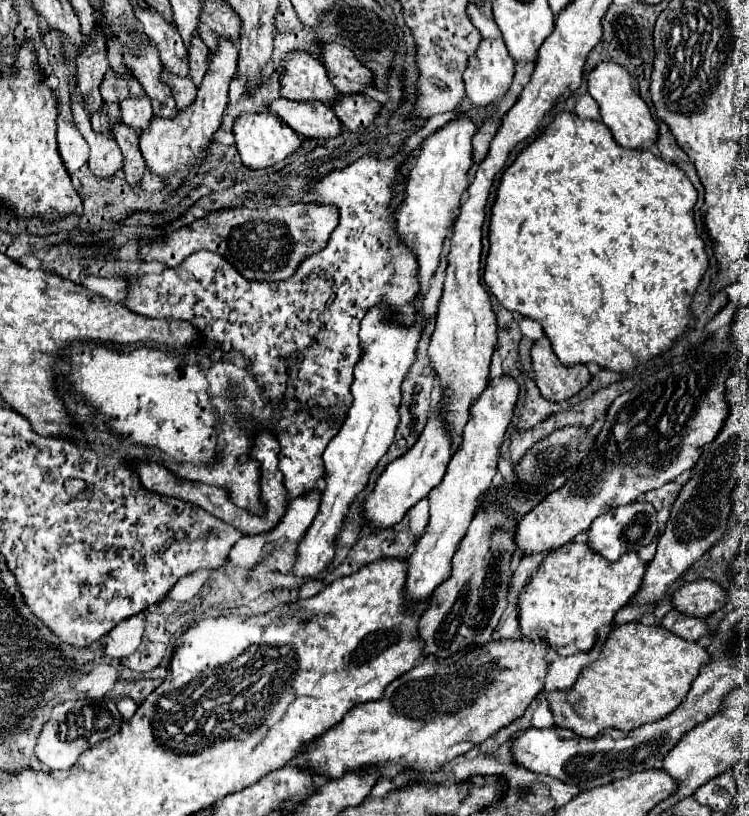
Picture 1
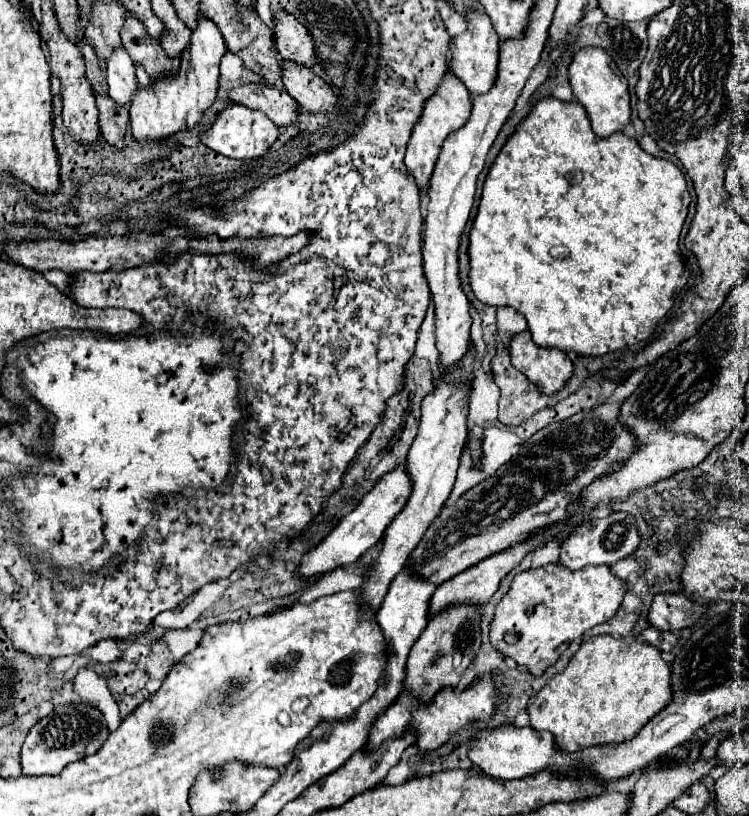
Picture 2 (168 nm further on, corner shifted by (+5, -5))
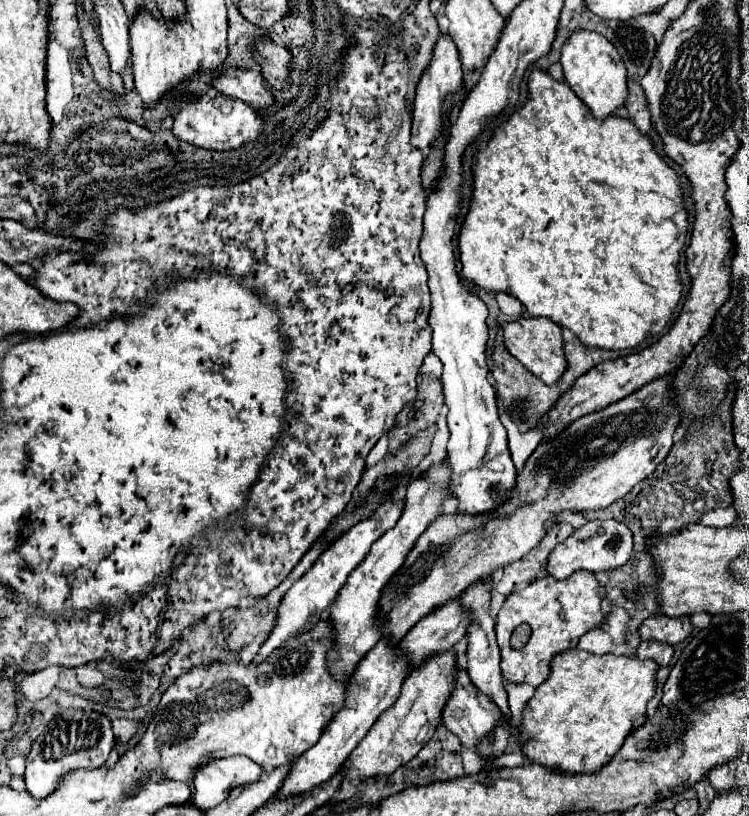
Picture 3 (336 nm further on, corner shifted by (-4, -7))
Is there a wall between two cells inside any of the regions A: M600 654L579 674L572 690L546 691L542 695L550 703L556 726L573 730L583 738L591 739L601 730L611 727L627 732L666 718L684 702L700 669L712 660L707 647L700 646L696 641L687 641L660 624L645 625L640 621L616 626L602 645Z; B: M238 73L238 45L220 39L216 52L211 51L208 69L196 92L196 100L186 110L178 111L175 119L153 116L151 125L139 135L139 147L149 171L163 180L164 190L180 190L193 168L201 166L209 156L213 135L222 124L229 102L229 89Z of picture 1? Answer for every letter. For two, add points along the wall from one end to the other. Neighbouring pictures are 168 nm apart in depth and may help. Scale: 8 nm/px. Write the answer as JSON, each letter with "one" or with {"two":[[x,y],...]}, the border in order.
{"A":"one","B":"one"}

